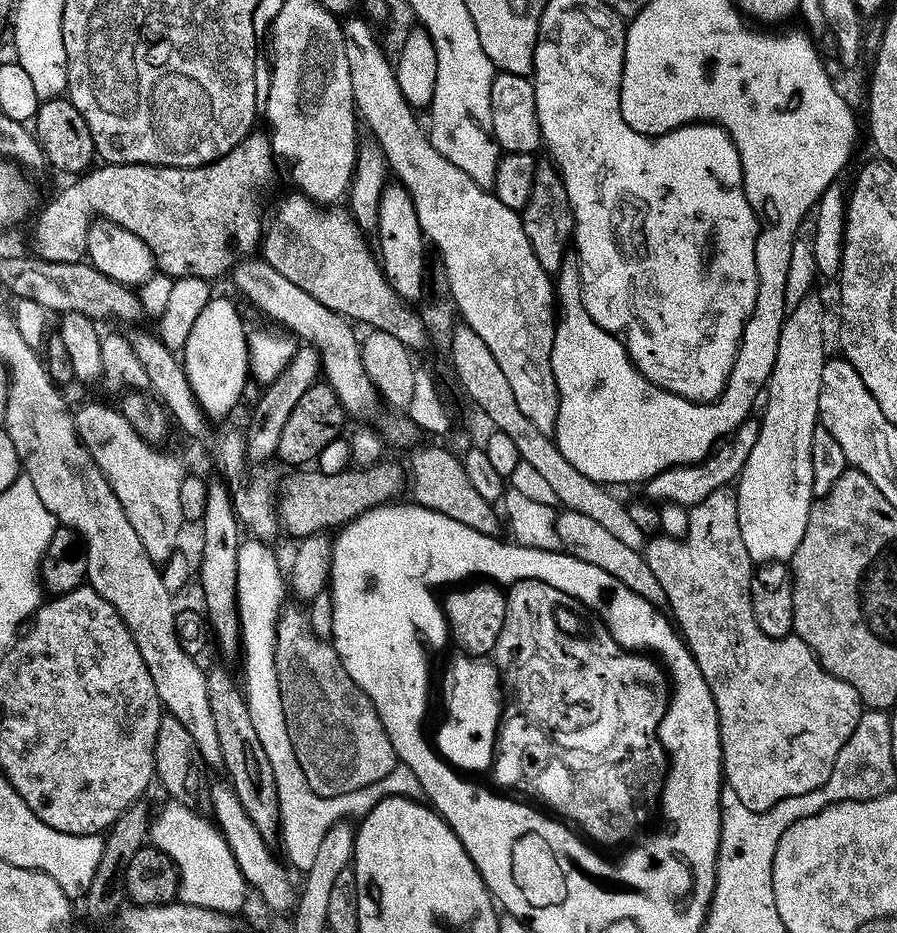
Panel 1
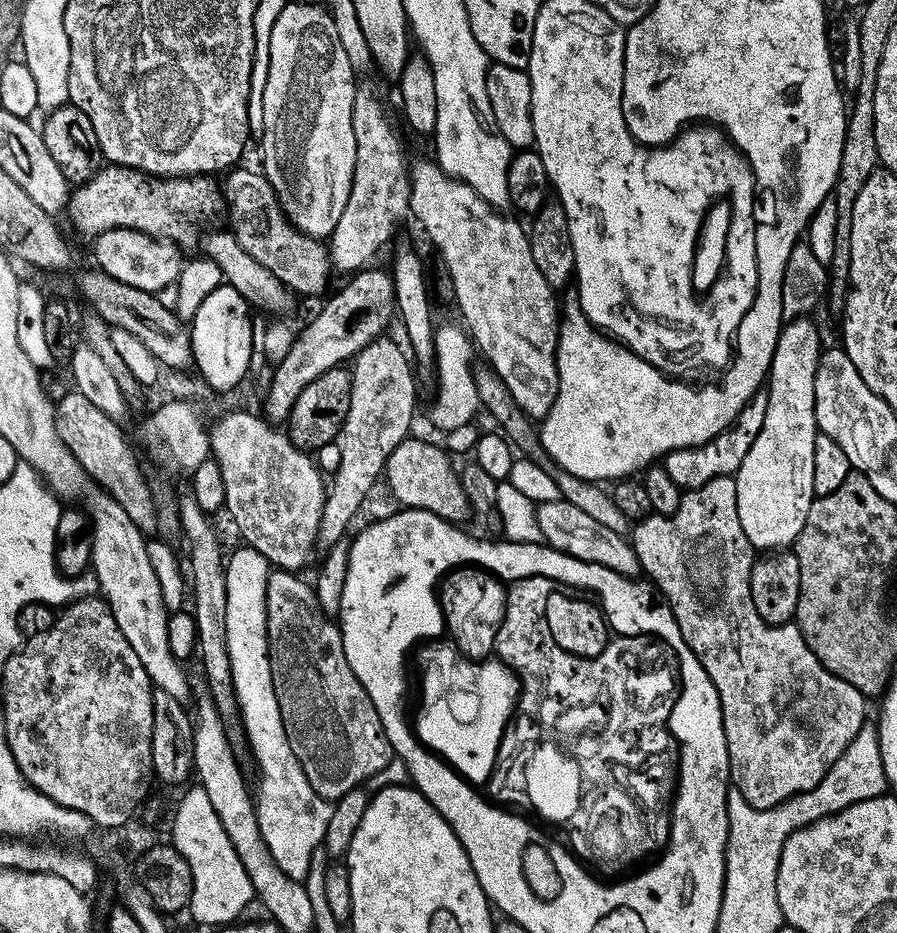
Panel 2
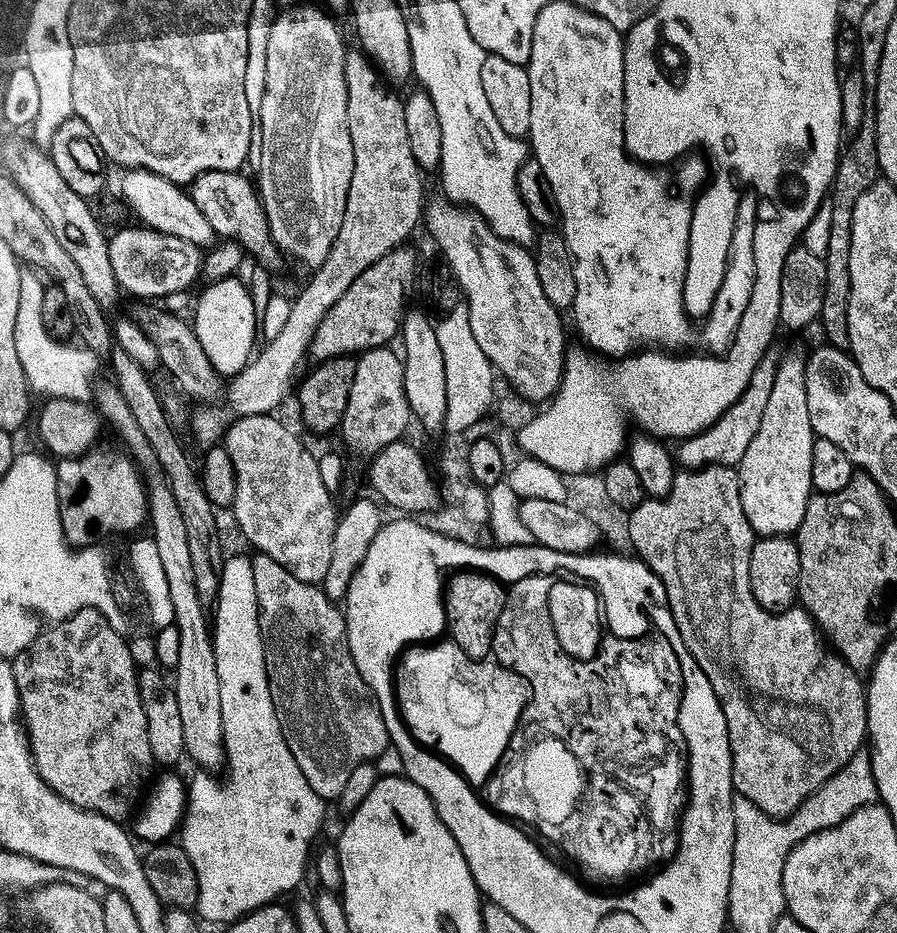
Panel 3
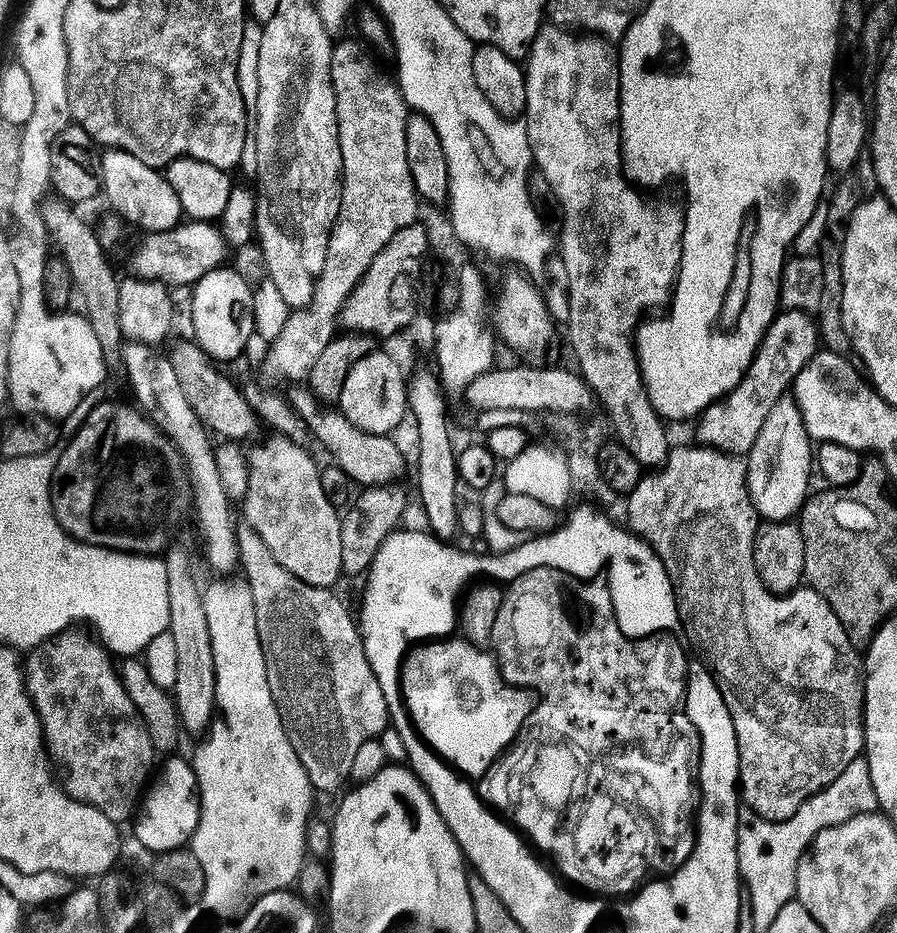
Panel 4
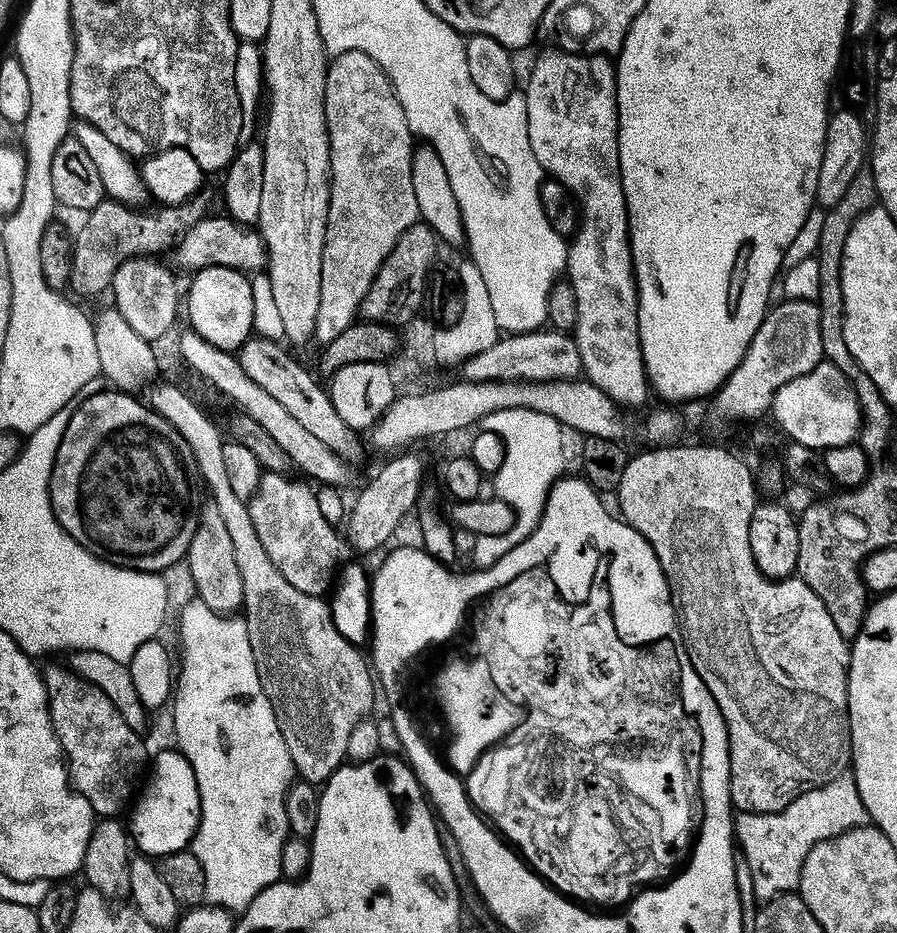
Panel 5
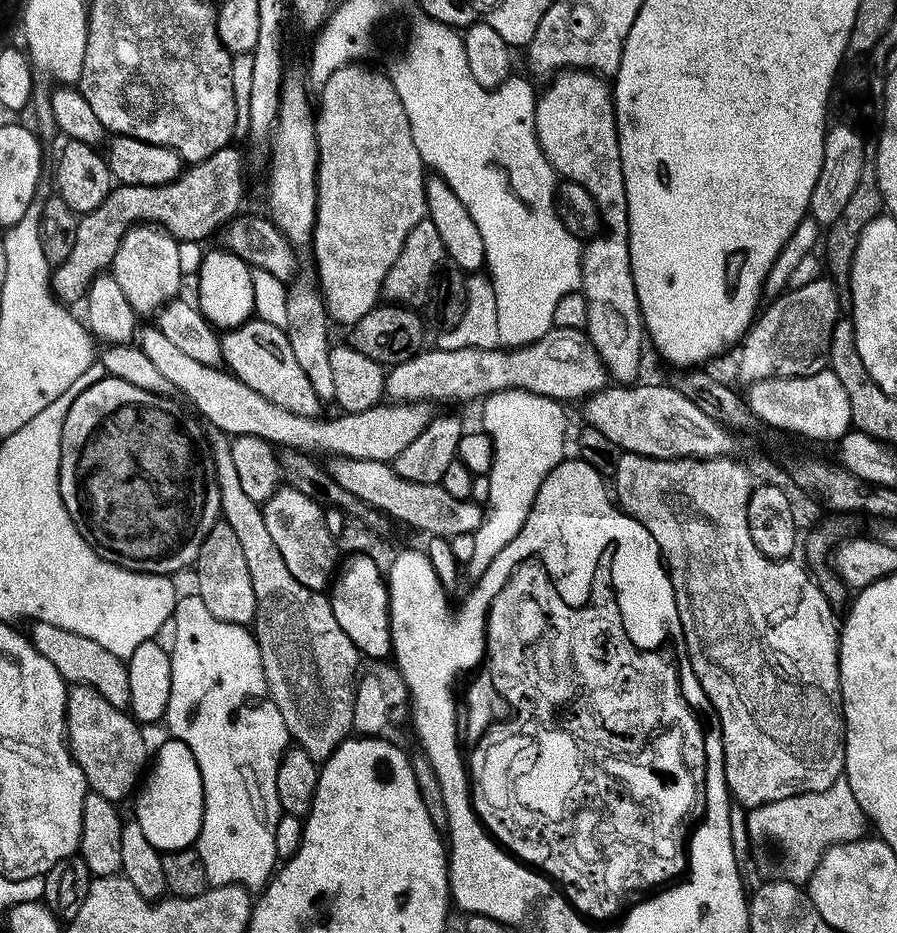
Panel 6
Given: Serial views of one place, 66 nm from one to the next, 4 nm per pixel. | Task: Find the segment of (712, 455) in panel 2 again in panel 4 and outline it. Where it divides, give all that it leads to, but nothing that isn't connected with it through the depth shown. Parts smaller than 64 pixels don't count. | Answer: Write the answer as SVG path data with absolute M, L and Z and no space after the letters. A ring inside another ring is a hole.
M781 311L764 331L760 347L752 357L752 365L744 371L738 386L700 413L695 443L705 448L717 448L729 456L747 457L754 446L754 438L758 438L758 430L762 430L762 422L766 422L766 414L770 414L770 406L793 387L797 374L808 367L817 351L817 321L806 312Z

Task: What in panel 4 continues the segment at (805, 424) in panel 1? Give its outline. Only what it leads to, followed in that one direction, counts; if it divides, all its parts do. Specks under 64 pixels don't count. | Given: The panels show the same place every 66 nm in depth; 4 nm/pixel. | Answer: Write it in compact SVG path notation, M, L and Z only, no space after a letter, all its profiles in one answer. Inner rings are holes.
M791 395L781 396L778 402L774 402L774 406L770 406L770 414L766 414L766 422L762 422L762 430L758 430L758 438L754 438L754 446L748 451L746 463L748 493L757 513L765 521L791 521L810 495L808 475L813 475L814 472L814 444L804 429L800 406Z

